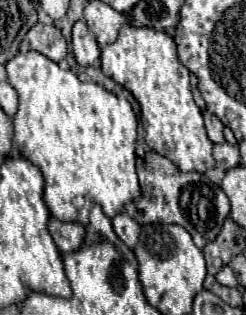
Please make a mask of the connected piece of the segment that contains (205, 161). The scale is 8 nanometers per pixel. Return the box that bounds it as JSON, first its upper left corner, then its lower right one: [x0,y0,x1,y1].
[100,23,214,171]

